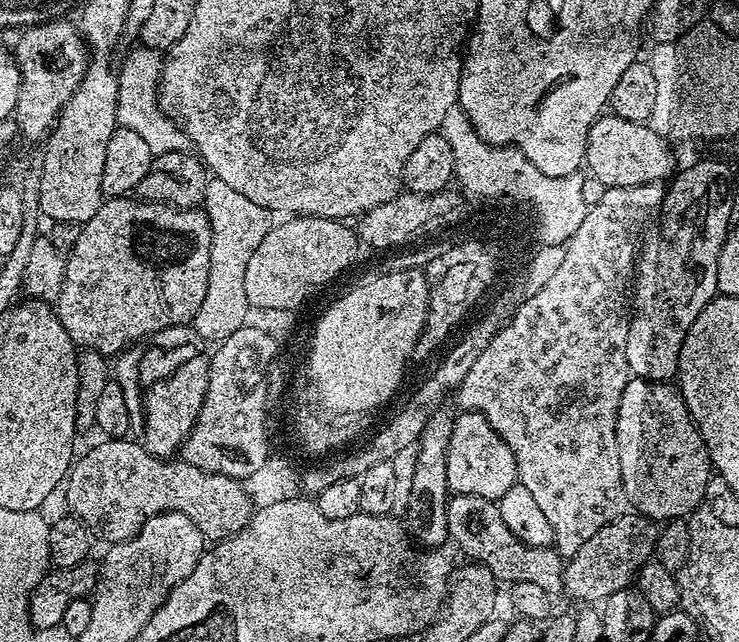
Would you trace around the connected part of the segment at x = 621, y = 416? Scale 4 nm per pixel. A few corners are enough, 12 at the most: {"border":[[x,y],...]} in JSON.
{"border":[[668,382],[616,415],[628,503],[659,522],[704,498],[708,452]]}

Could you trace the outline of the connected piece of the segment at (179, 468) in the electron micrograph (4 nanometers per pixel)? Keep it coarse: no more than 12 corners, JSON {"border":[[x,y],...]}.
{"border":[[132,438],[67,474],[69,513],[97,541],[186,514],[208,542],[250,523],[239,479]]}

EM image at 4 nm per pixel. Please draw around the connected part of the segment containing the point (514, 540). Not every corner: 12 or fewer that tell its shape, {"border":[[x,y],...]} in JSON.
{"border":[[453,495],[447,533],[497,581],[564,587],[555,547],[531,548],[495,501]]}

